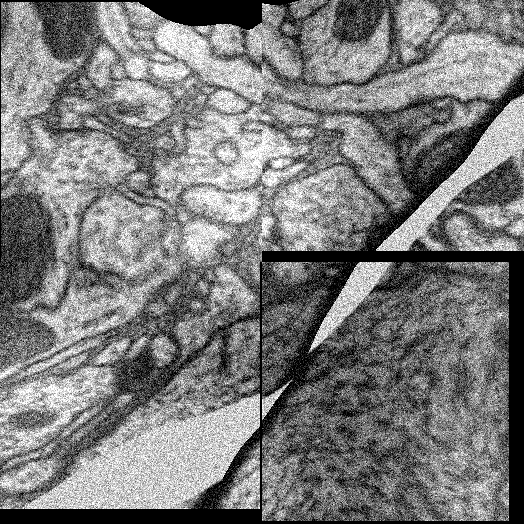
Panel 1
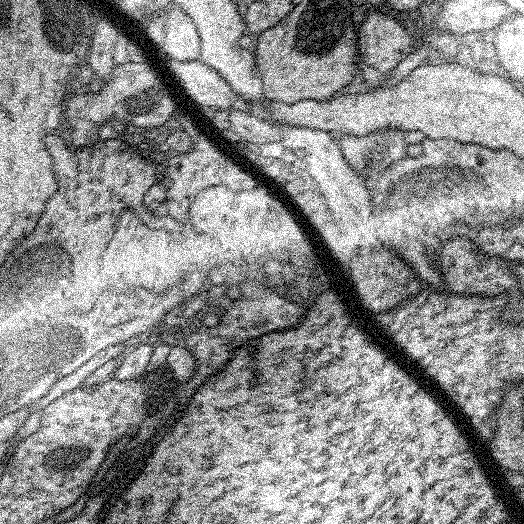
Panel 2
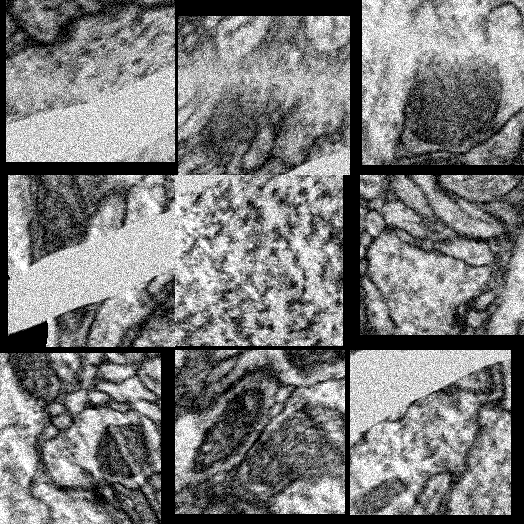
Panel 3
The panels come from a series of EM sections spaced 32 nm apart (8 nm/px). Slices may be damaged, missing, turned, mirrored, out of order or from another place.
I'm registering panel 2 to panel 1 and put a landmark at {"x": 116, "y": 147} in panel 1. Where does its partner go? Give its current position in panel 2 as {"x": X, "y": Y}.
{"x": 132, "y": 158}

